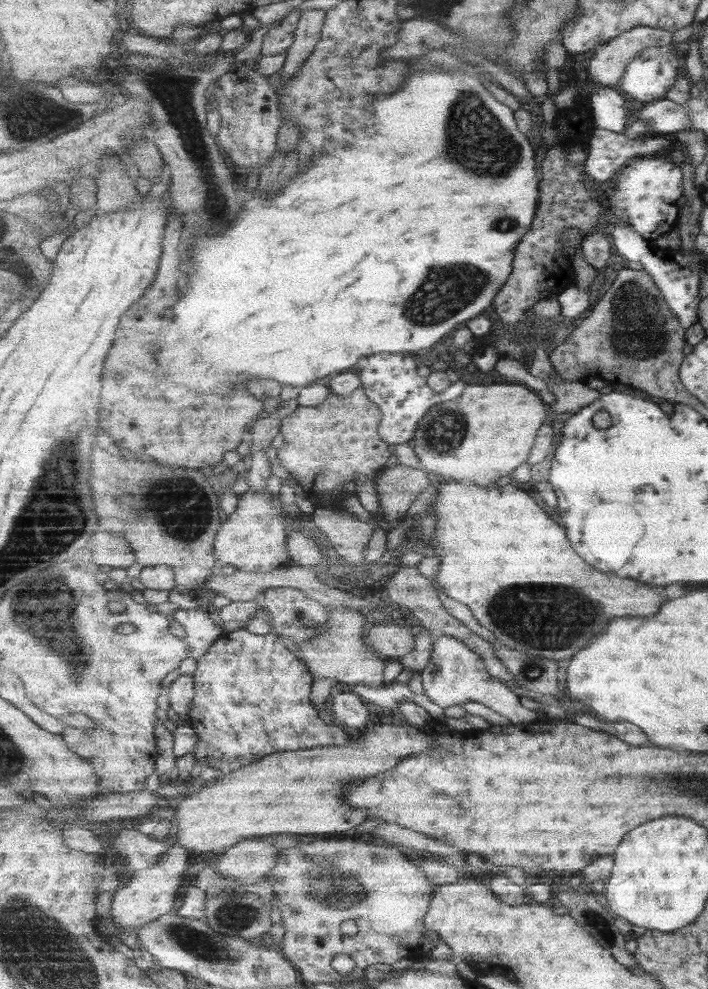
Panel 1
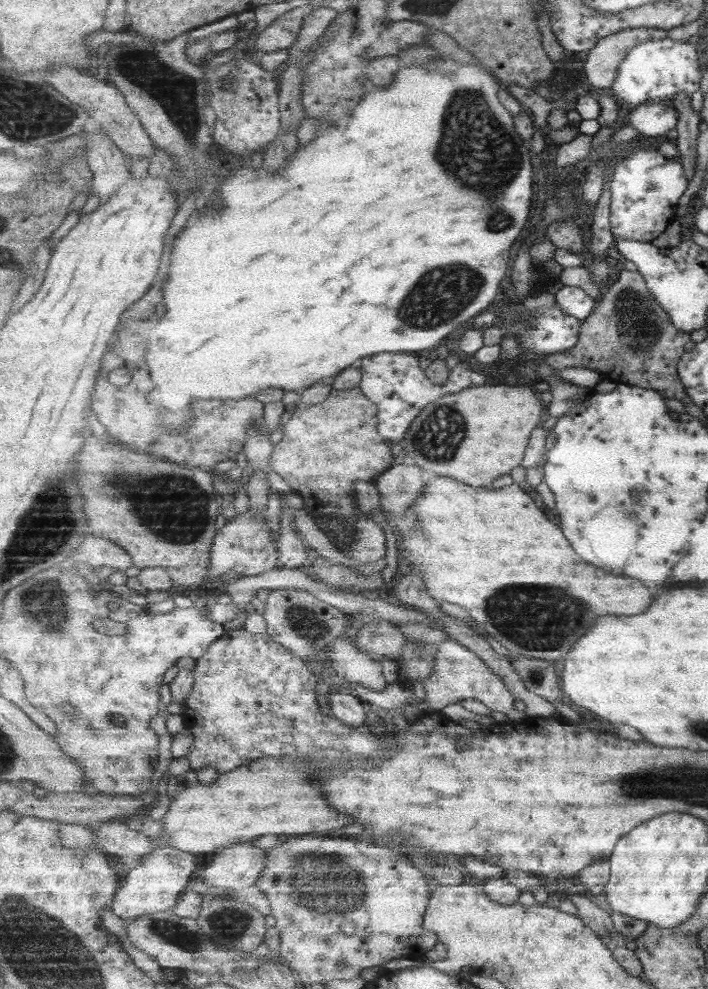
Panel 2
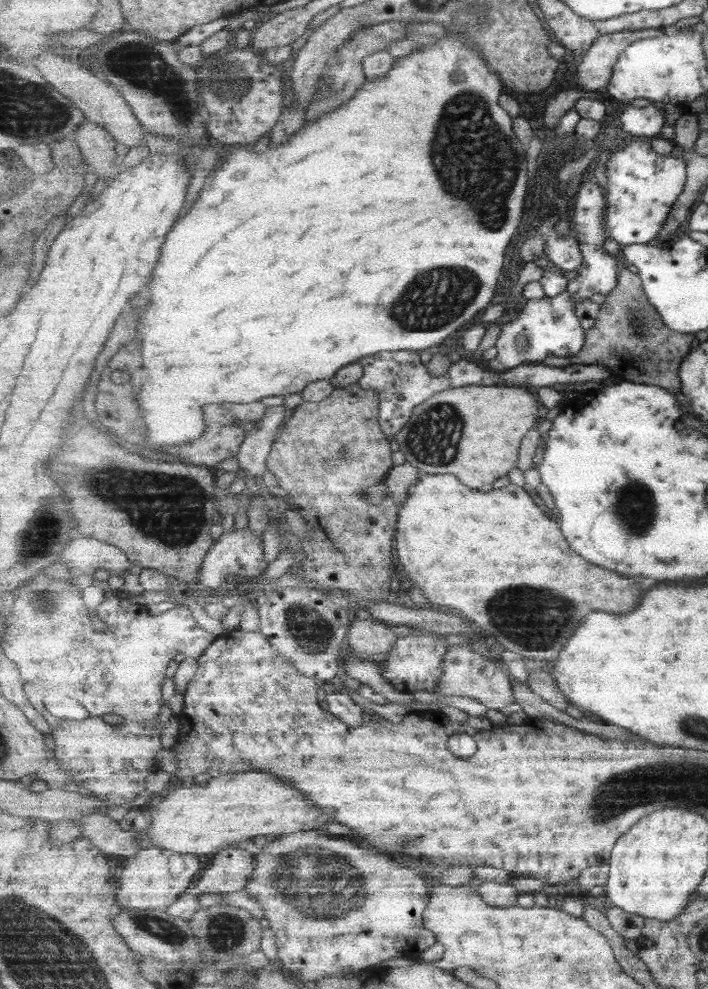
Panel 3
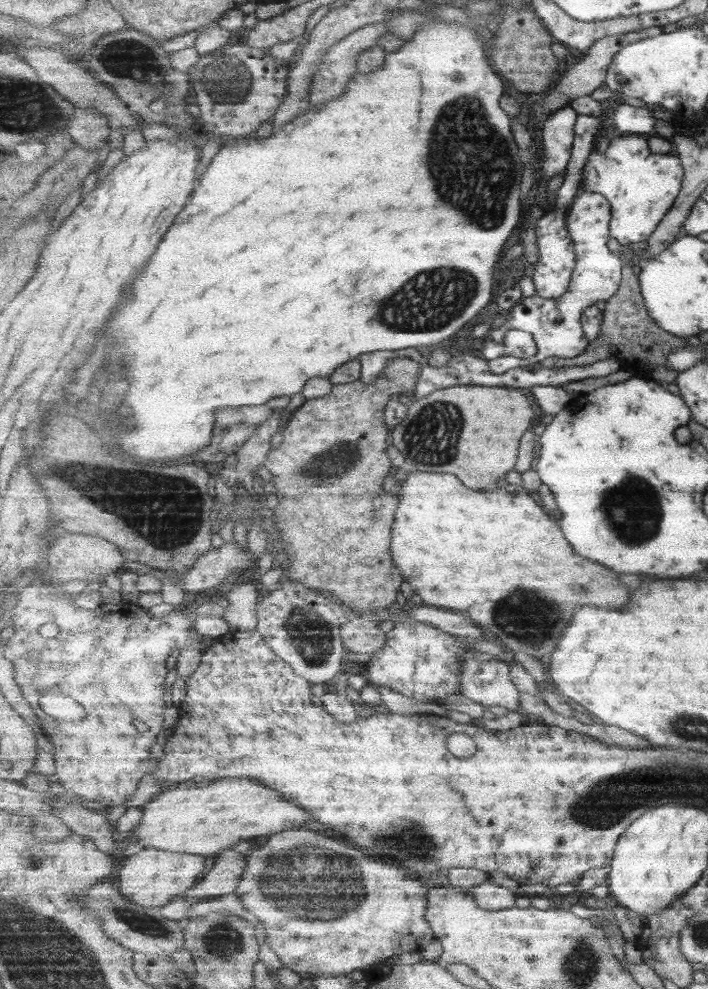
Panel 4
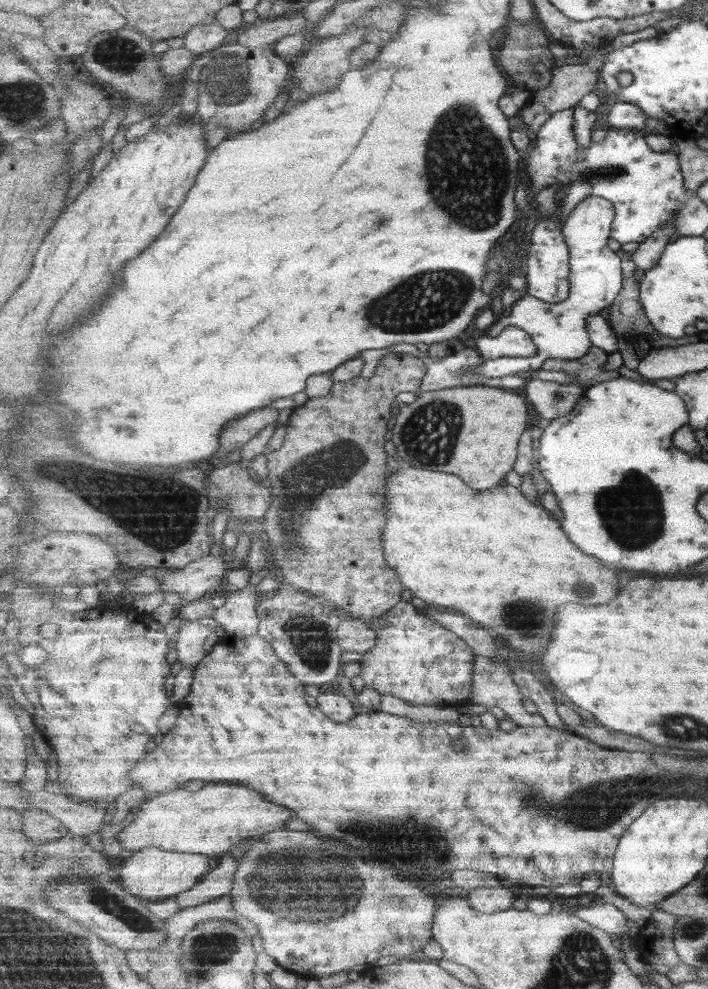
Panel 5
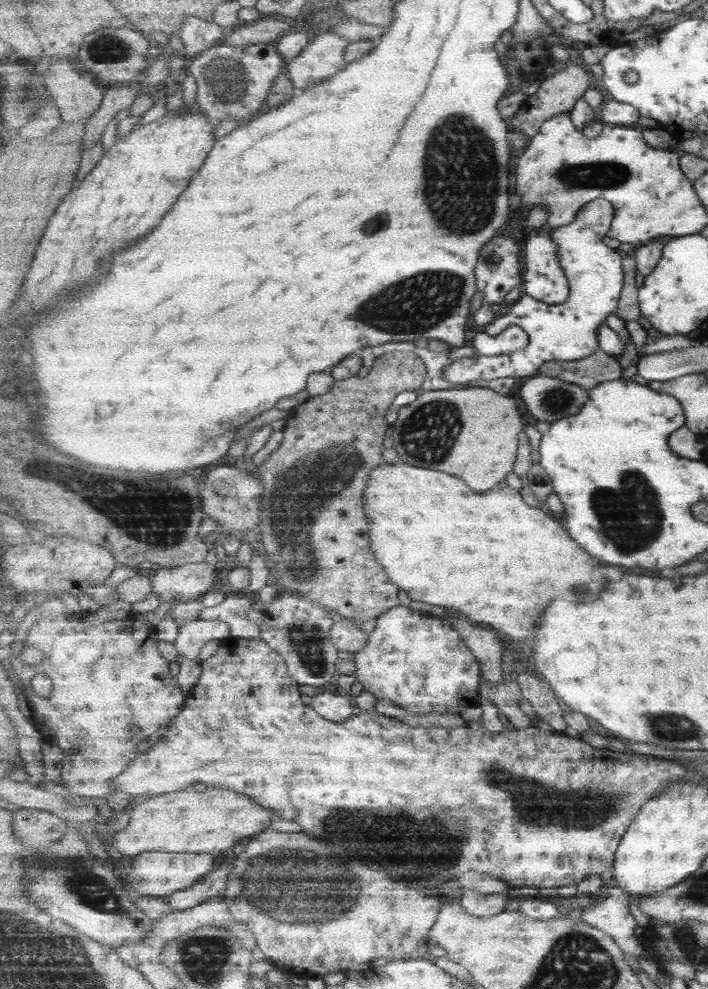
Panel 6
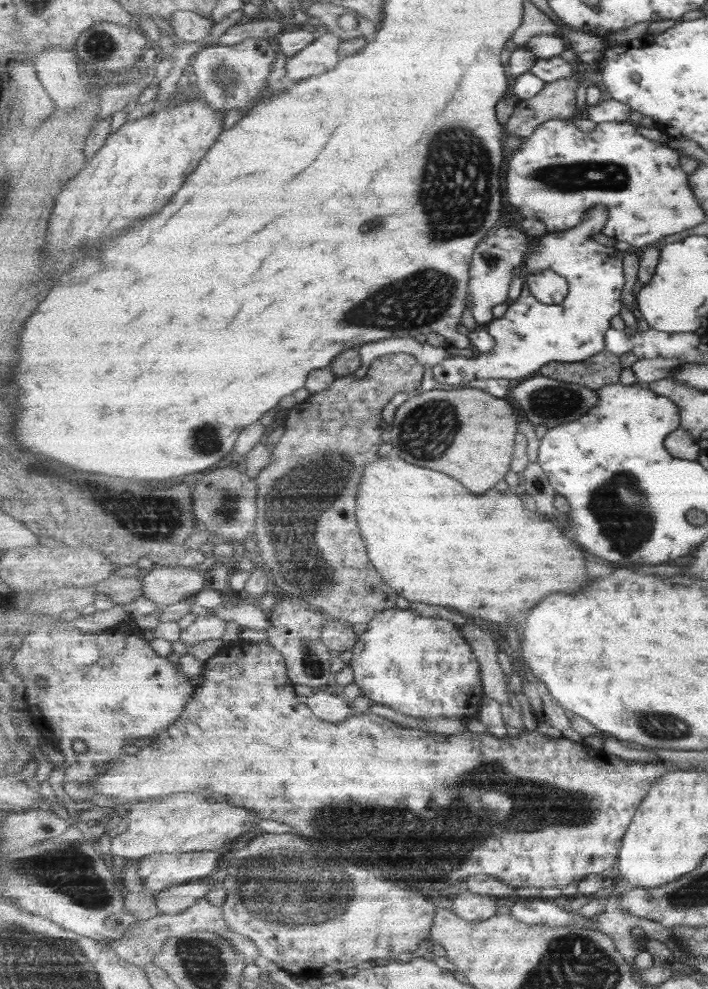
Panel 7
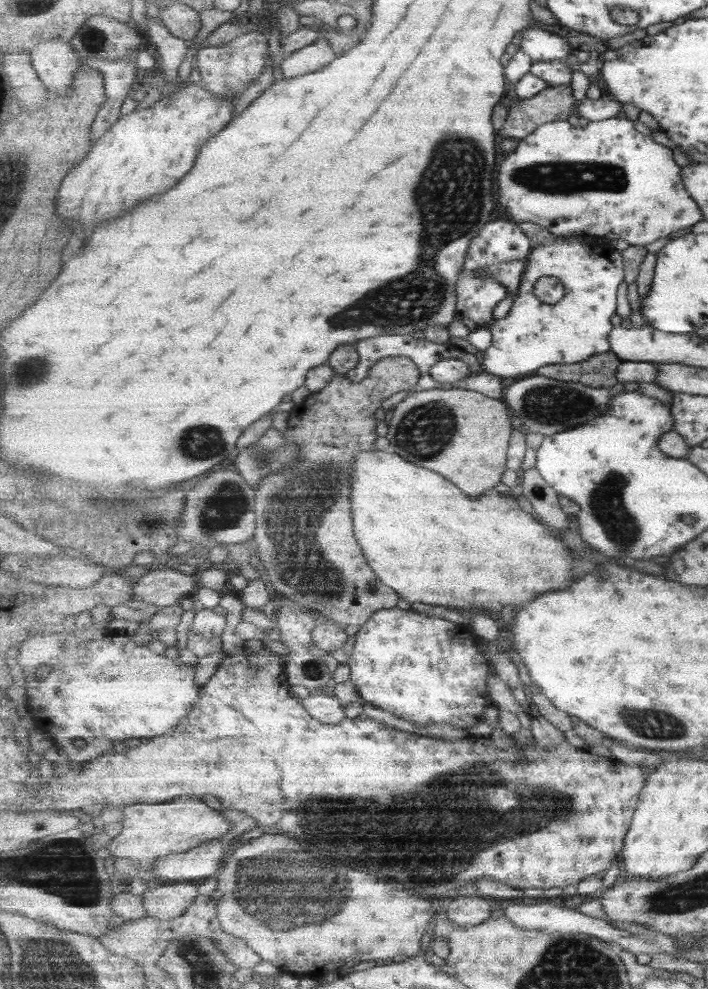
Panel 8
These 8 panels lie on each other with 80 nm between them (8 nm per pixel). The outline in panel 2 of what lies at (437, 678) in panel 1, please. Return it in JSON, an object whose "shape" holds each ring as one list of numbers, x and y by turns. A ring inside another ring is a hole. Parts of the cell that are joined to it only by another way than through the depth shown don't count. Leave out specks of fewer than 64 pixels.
{"shape":[[447,639,438,644,439,654,437,654,436,667,432,675,425,679,422,686,425,690,425,706,419,706,423,710,443,710,449,704,457,704,461,700,478,700,491,711,503,713,510,722,519,724,522,719,527,718,527,712,519,712,516,707,516,696,513,696,504,680,492,671,492,668,477,654,469,648,462,646,459,642]]}

